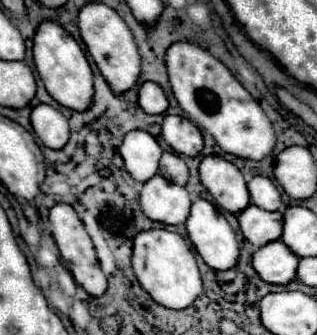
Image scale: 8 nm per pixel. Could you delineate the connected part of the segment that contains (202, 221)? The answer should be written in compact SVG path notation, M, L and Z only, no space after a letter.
M197 199L191 205L191 215L185 225L191 243L211 269L227 271L235 267L239 257L235 231L209 201Z

